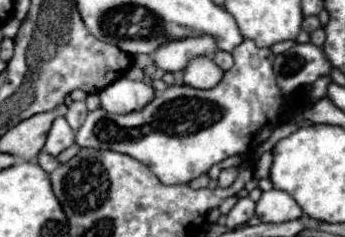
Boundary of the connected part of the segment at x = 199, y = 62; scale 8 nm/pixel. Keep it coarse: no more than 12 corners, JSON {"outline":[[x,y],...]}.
{"outline":[[210,57],[184,67],[184,85],[212,89],[224,71]]}

